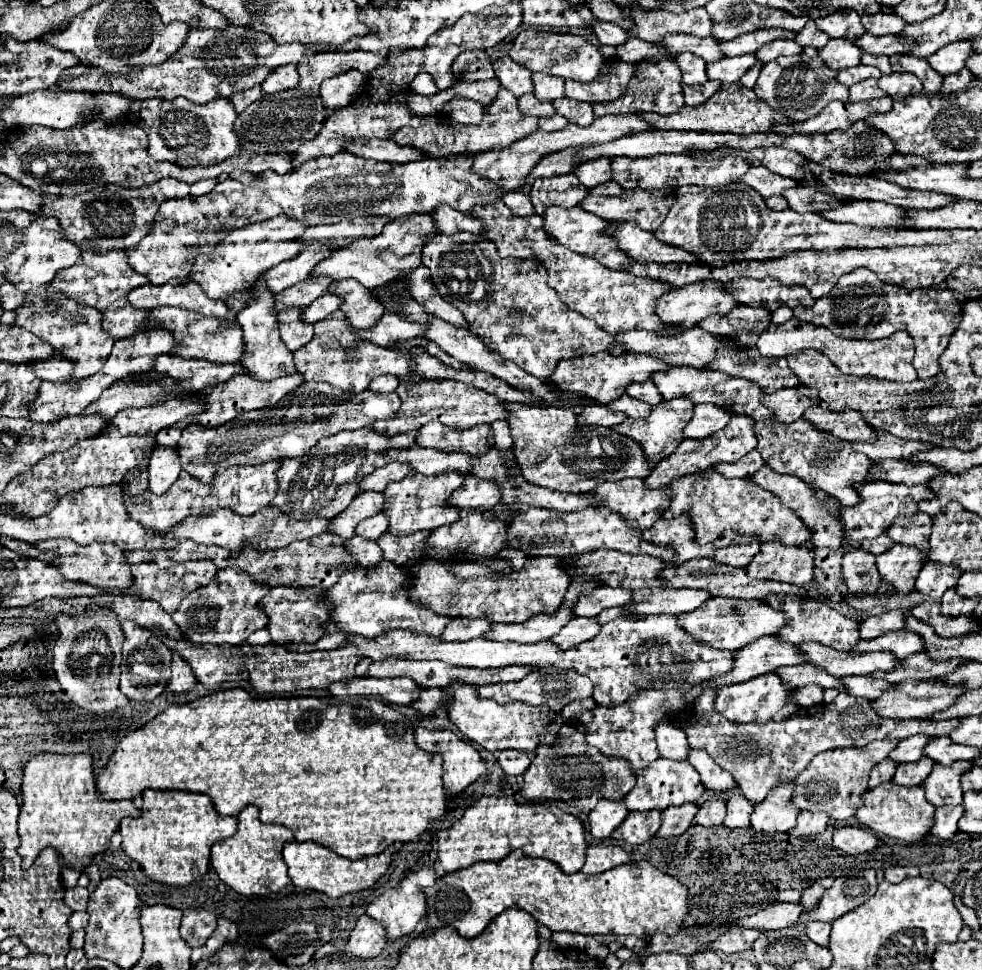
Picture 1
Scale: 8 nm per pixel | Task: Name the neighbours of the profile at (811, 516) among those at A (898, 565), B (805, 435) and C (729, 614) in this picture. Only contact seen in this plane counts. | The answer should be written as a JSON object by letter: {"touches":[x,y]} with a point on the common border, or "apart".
{"A":"apart","B":{"touches":[787,474]},"C":"apart"}

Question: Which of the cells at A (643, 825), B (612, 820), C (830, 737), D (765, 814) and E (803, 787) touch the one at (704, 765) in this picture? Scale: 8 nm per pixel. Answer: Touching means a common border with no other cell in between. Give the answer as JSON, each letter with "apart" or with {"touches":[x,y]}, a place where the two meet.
{"A":"apart","B":"apart","C":{"touches":[716,763]},"D":"apart","E":"apart"}

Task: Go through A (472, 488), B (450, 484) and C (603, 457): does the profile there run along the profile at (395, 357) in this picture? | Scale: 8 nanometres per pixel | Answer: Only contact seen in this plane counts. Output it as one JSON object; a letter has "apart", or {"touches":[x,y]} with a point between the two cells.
{"A":"apart","B":"apart","C":{"touches":[520,402]}}

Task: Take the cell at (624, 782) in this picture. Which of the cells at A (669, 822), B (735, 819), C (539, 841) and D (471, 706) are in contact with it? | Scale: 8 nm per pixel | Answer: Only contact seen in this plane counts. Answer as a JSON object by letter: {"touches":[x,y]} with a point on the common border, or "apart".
{"A":"apart","B":"apart","C":{"touches":[543,800]},"D":{"touches":[547,742]}}

